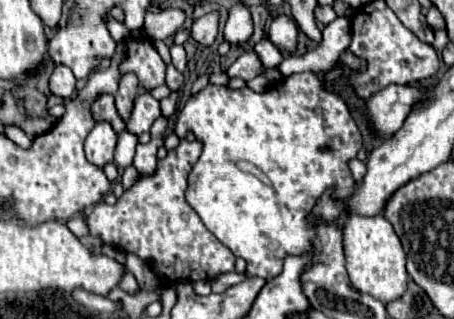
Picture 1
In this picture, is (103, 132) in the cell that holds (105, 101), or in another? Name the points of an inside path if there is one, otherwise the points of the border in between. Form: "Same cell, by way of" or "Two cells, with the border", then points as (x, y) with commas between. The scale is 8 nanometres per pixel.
Two cells, with the border (96, 121), (107, 120), (108, 122), (110, 122), (110, 124), (112, 124), (114, 130), (117, 133)

